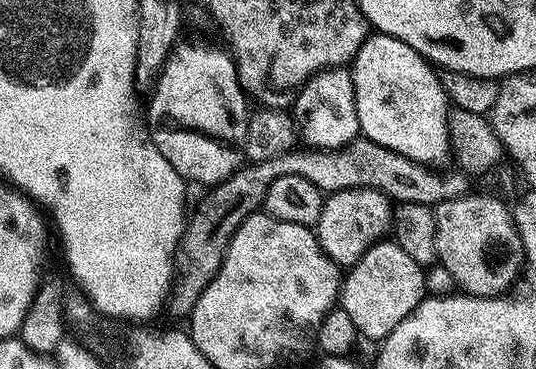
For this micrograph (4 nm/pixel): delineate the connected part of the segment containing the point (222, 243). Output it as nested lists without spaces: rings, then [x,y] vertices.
[[[356,137],[353,142],[337,151],[320,151],[318,149],[294,149],[284,153],[283,156],[275,157],[273,160],[261,163],[250,163],[239,168],[225,181],[214,184],[211,191],[199,204],[194,204],[189,218],[183,228],[183,236],[179,238],[179,246],[173,260],[173,286],[169,292],[169,307],[177,314],[186,316],[199,300],[199,294],[204,291],[213,281],[213,277],[221,269],[225,253],[229,249],[229,241],[233,233],[251,215],[256,214],[263,206],[263,198],[267,195],[267,187],[277,181],[277,177],[305,177],[305,181],[313,181],[319,190],[324,193],[332,191],[344,191],[350,187],[368,187],[374,191],[380,191],[383,195],[390,197],[396,204],[420,203],[423,206],[434,208],[440,203],[450,199],[459,199],[462,195],[468,194],[468,176],[458,169],[452,171],[439,171],[438,166],[418,163],[401,153],[393,153],[393,149],[385,149],[385,145],[377,145],[372,139]]]

